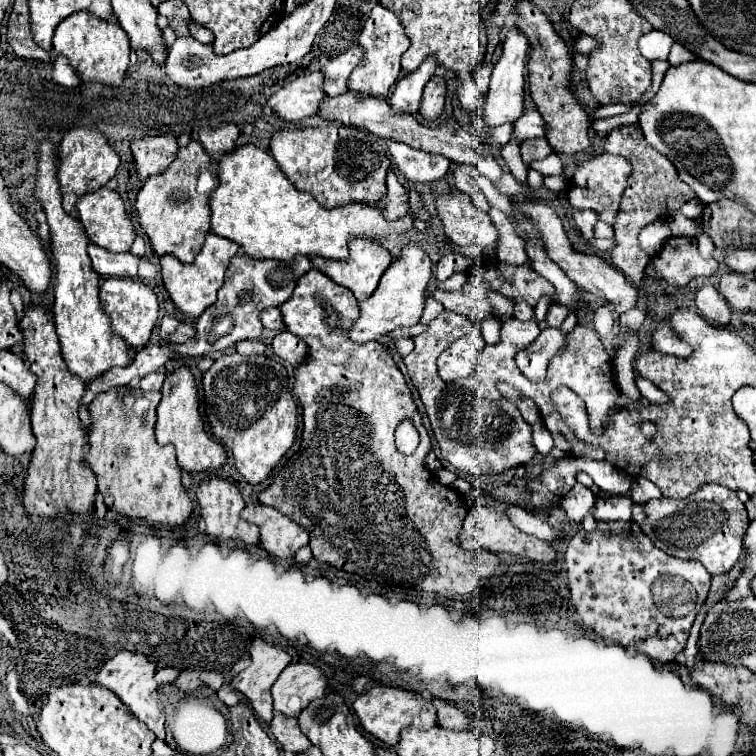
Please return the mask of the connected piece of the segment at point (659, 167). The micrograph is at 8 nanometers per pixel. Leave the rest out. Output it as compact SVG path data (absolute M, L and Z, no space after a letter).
M621 128L611 130L606 143L604 143L604 151L626 157L630 167L632 167L632 171L628 175L628 185L626 185L626 191L624 191L624 197L622 197L620 213L618 213L616 225L614 225L616 247L610 251L610 257L612 257L612 263L624 275L628 275L628 279L632 279L632 283L636 283L640 287L640 299L642 299L642 305L646 305L644 269L646 269L648 257L644 255L644 251L640 251L638 233L648 223L654 223L658 219L670 219L674 211L678 211L684 203L696 199L696 195L678 177L672 161L646 143L646 139L642 137L641 130L630 131L630 133L624 133Z

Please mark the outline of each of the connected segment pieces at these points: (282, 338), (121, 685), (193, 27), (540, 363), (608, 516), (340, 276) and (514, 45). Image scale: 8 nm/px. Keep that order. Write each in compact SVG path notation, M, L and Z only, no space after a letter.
M282 331L274 337L272 341L272 351L276 357L288 361L290 365L298 367L308 359L308 345L304 341L300 341L296 335Z
M120 651L114 659L110 659L98 673L98 683L106 689L110 689L112 693L116 693L120 697L120 701L130 709L132 715L136 715L136 719L140 719L142 723L146 723L158 739L164 741L164 705L158 697L158 685L154 681L154 671L156 665L150 663L144 655L140 653L130 653L130 651Z
M190 21L188 23L188 27L190 27L190 31L192 31L192 37L196 39L196 41L200 41L200 43L212 43L212 39L214 39L214 35L208 31L208 29L202 29L196 21Z
M554 327L544 329L532 345L528 345L516 355L518 369L530 381L542 381L546 377L546 367L550 359L564 349L564 339L566 339L566 333L562 333L560 329L554 329Z
M626 495L600 497L592 511L596 521L630 521L632 517L632 499Z
M352 239L348 251L350 255L346 261L312 257L312 265L338 285L350 289L358 301L364 301L376 289L392 257L386 247L368 239Z
M516 29L506 33L506 41L502 45L502 57L496 61L490 89L486 99L480 103L480 119L486 127L500 127L504 123L514 123L524 111L524 59L528 55L528 39L520 35Z

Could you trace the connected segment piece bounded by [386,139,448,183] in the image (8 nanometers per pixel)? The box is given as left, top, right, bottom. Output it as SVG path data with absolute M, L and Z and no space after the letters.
M390 139L386 143L388 143L388 153L392 157L392 163L408 181L430 183L442 179L448 171L448 159L442 155L424 153Z

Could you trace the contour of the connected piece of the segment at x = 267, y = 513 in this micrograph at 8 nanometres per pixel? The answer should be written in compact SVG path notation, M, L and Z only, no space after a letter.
M252 503L252 505L246 505L240 513L240 517L248 523L254 523L260 527L260 545L276 559L290 559L294 557L294 553L308 545L308 531L302 529L298 523L294 523L292 519L288 519L286 515L282 515L280 511L272 509L272 507L266 507L266 505L260 505L260 503Z

